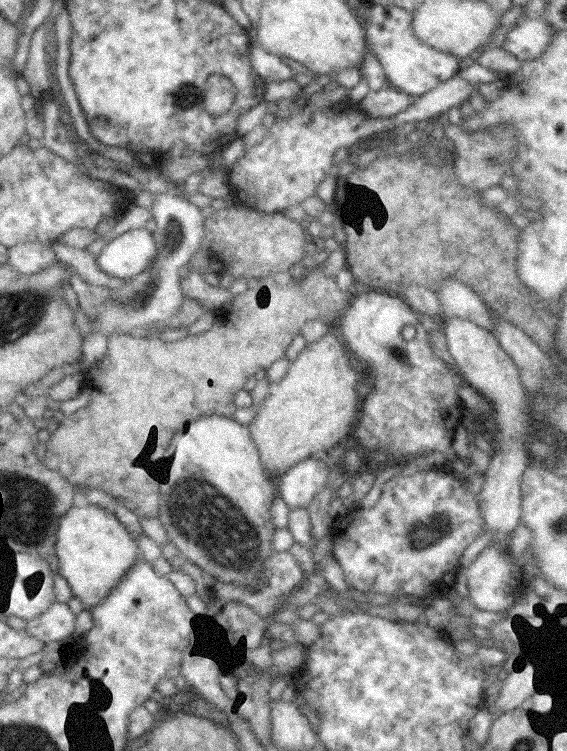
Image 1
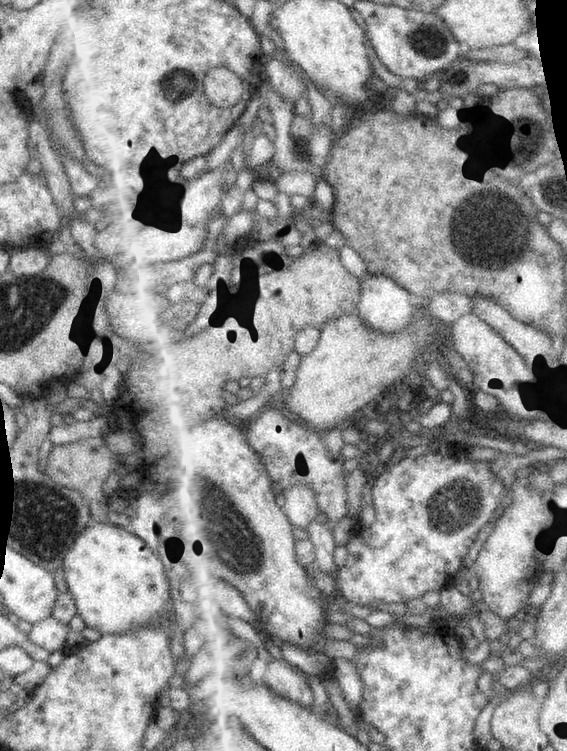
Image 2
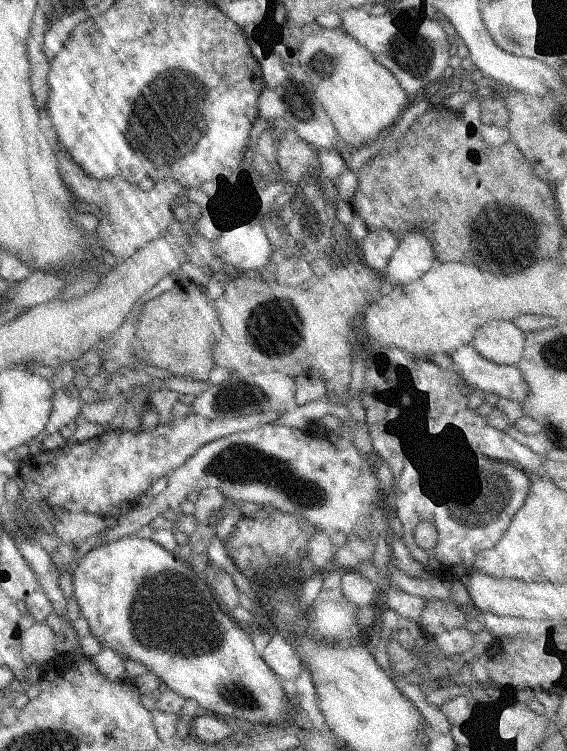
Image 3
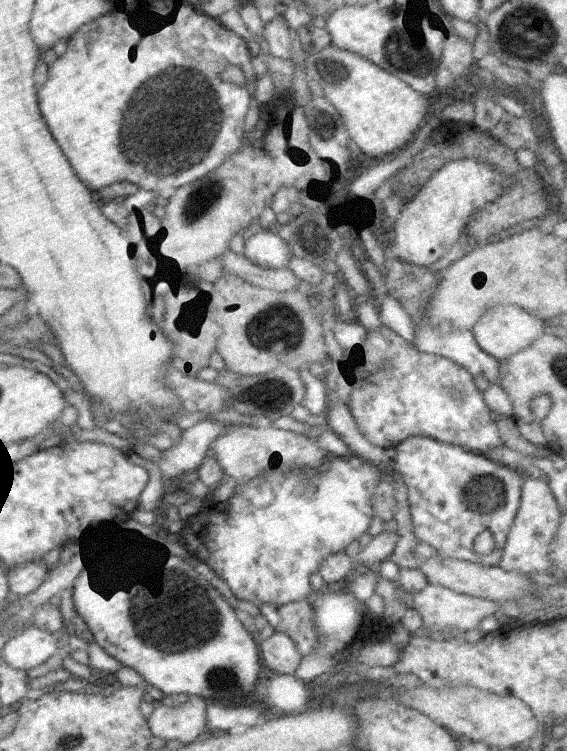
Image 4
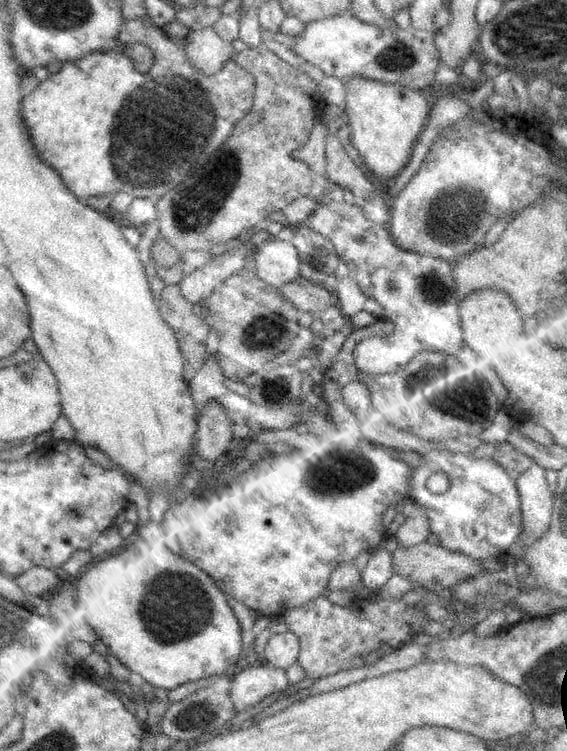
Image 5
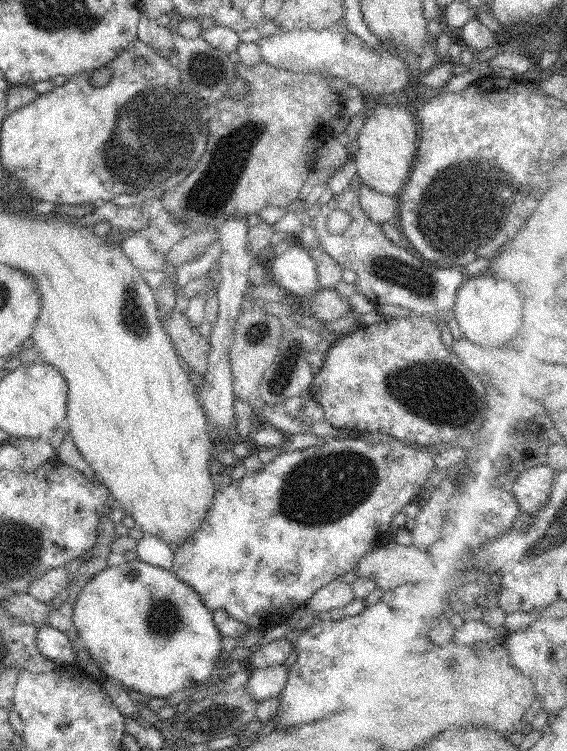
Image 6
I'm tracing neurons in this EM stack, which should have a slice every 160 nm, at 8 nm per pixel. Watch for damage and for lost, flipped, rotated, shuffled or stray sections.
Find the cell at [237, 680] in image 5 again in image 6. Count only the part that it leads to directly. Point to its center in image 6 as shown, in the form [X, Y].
[263, 683]

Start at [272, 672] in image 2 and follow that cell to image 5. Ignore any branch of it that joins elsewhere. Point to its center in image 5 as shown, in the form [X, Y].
[282, 651]

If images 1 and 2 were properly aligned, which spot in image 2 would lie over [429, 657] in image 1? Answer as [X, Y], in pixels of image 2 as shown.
[427, 650]

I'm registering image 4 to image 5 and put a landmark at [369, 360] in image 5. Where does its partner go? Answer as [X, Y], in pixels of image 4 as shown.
[374, 357]

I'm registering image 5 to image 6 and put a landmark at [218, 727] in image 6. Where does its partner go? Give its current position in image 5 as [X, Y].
[226, 717]

